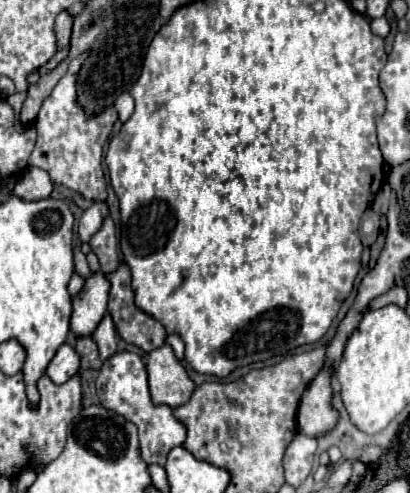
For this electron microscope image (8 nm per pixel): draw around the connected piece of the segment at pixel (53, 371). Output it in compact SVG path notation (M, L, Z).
M64 344L56 356L52 358L46 374L50 376L52 382L56 384L64 384L66 380L70 380L72 376L76 376L80 372L80 358L74 352L74 348L70 344Z

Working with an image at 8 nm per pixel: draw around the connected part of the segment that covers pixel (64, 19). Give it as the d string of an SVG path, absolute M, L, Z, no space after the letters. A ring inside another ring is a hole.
M60 12L56 18L56 38L58 38L58 52L52 60L48 60L48 64L44 64L38 72L46 74L50 70L54 70L66 56L68 56L68 46L70 46L70 34L72 34L72 14L68 12Z

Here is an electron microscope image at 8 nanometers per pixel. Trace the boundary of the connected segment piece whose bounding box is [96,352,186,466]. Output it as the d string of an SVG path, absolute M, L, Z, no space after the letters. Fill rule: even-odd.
M118 352L110 356L100 368L100 376L96 378L96 390L100 404L108 410L118 412L126 420L134 422L138 426L140 436L140 450L142 458L148 464L166 464L166 456L172 448L182 446L186 440L186 428L182 422L178 422L168 406L156 406L150 400L148 392L148 378L146 378L146 364L138 354L132 352Z

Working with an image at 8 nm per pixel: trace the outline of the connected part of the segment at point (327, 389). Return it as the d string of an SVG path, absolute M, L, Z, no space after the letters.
M324 366L308 384L298 408L298 432L320 438L338 422L338 410L332 406L332 376L334 368Z

